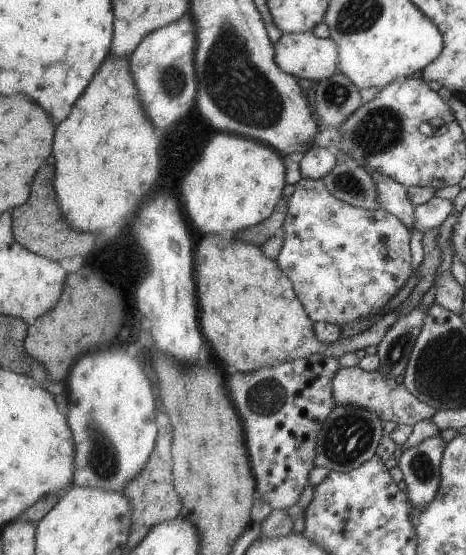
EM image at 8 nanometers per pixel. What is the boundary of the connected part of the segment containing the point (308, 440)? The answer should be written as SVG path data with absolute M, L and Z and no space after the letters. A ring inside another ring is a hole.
M312 354L276 364L274 367L261 367L247 374L233 374L227 380L229 398L239 410L244 428L244 442L250 465L256 480L256 495L266 500L272 509L286 509L297 504L305 486L309 472L316 466L317 439L329 413L335 408L332 378L341 368L336 357Z

